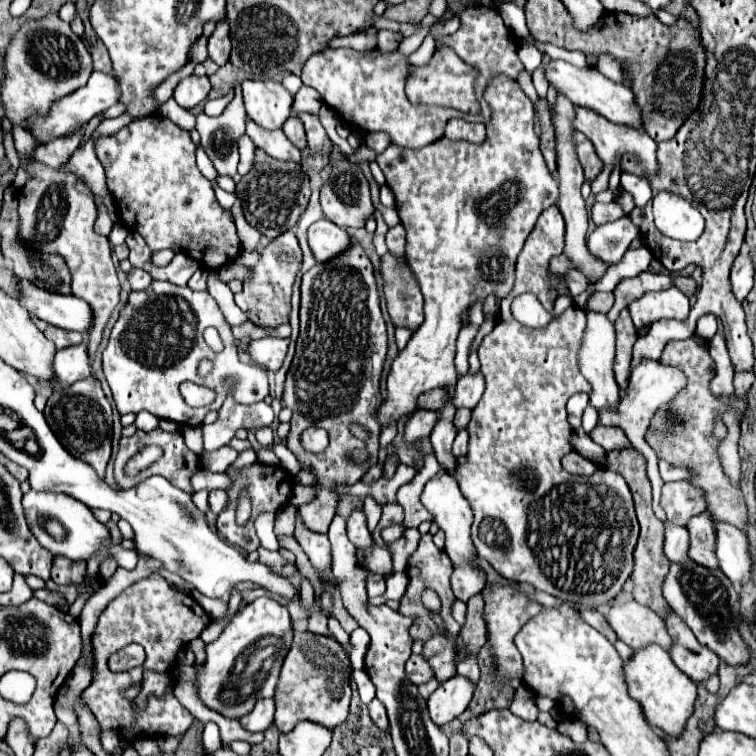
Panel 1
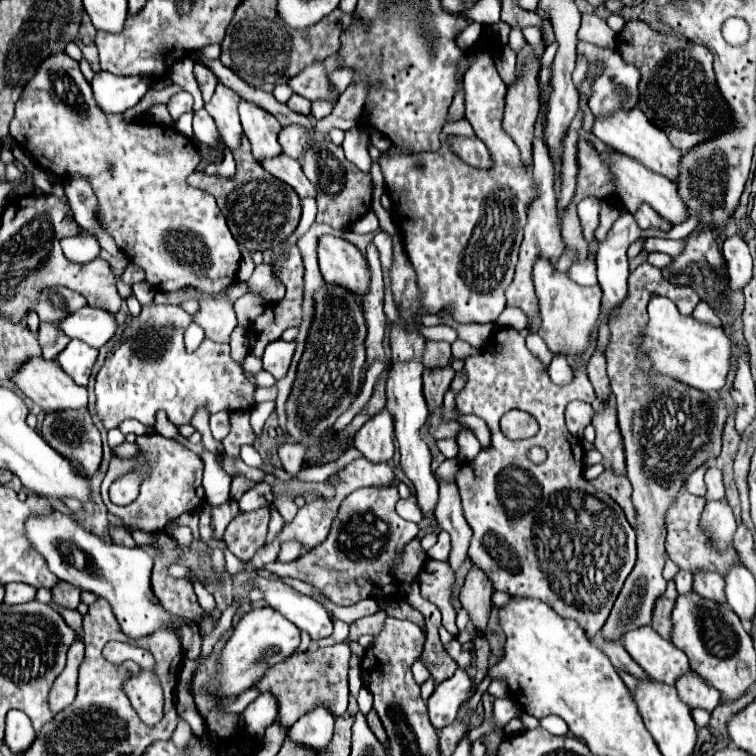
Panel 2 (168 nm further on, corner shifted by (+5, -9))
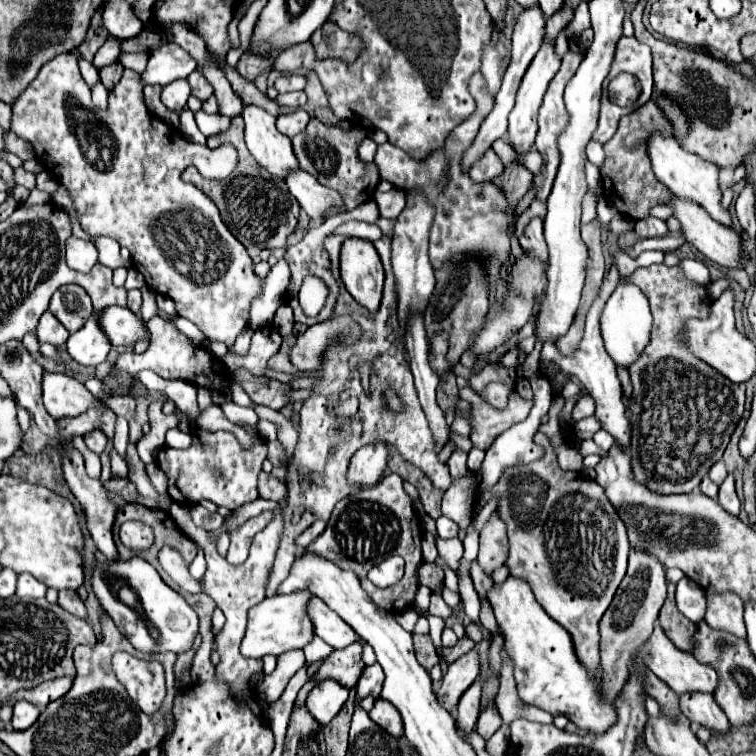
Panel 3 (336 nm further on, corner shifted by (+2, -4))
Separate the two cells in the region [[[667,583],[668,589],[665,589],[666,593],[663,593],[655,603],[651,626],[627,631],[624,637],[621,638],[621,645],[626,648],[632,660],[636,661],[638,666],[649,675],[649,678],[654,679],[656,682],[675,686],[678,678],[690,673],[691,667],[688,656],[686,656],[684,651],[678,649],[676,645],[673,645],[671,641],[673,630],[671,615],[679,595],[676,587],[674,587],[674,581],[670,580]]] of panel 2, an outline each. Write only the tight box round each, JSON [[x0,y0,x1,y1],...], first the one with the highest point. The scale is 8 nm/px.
[[651,580,679,640],[621,626,691,686]]

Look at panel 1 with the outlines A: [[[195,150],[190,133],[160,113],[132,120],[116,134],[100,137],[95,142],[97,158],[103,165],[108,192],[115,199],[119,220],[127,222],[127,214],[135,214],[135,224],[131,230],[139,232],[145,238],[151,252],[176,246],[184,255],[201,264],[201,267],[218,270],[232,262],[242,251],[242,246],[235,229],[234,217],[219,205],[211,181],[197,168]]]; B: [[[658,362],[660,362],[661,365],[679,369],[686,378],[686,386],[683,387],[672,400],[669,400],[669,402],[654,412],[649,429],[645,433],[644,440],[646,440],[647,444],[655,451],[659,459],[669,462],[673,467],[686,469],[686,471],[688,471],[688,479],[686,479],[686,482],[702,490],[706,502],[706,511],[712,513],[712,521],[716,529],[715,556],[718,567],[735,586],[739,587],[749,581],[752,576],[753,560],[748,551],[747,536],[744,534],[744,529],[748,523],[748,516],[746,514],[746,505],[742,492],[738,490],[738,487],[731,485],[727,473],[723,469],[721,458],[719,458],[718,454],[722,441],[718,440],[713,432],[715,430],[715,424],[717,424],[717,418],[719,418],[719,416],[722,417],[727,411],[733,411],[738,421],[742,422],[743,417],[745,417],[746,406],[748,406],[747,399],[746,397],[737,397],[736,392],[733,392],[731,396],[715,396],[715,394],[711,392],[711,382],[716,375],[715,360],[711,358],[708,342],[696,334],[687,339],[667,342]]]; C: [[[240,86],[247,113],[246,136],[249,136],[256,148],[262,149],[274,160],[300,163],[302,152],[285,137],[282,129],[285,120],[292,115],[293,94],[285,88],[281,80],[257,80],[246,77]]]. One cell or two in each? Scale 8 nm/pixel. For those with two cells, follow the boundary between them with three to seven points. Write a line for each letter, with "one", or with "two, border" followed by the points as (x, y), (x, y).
A: one
B: two, border (712, 517), (730, 523), (743, 531)
C: two, border (247, 117), (265, 128), (281, 128)

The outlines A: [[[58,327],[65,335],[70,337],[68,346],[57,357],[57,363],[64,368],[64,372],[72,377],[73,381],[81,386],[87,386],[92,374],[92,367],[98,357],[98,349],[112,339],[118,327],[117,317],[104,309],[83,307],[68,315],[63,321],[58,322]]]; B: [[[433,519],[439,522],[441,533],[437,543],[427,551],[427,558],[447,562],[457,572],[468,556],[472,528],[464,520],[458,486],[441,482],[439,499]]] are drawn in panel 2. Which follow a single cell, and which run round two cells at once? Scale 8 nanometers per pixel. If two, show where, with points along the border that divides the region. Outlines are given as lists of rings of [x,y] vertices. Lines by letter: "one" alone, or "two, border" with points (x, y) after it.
A: two, border (71, 339), (82, 340), (97, 349)
B: two, border (442, 530), (448, 534), (451, 544), (447, 562)

